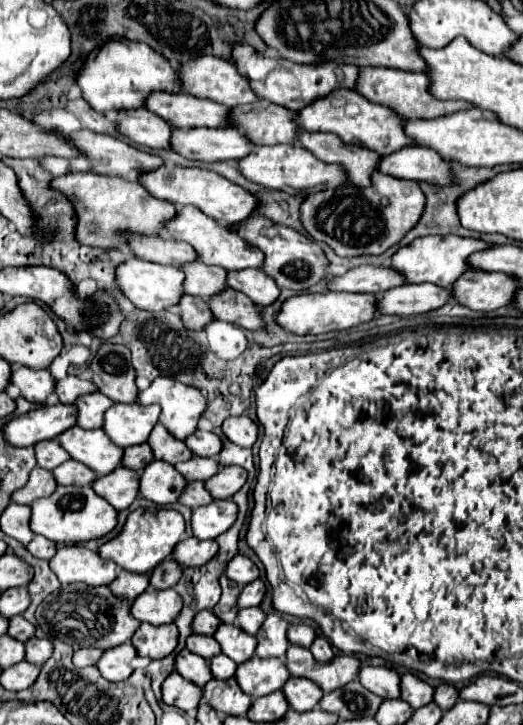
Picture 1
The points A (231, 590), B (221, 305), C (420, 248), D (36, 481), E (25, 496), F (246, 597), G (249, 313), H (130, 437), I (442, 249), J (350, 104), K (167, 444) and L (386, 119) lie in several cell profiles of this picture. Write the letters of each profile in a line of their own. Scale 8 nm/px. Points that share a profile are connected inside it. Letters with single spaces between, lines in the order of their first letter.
A
B G
C I
D E
F
H
J L
K

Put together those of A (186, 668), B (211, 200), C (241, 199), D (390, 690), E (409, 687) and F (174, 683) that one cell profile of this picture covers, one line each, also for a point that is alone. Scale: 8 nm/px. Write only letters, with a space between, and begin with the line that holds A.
A
B C
D
E
F

